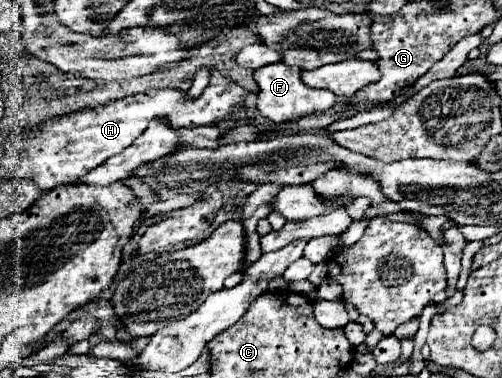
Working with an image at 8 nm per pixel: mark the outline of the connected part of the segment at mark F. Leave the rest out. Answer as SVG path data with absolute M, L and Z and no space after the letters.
M271 63L271 65L265 65L255 71L255 81L259 85L257 109L263 117L267 117L275 123L297 123L303 117L327 113L327 109L331 109L335 105L337 97L333 93L303 85L299 73L301 73L299 67L287 67L285 63Z

